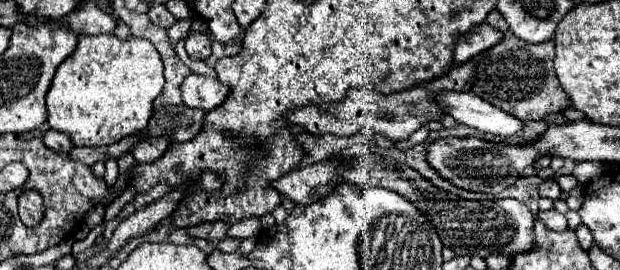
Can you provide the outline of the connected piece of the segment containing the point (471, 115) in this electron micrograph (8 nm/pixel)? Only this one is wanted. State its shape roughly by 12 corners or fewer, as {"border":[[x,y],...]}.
{"border":[[441,94],[459,124],[511,136],[523,128],[475,94]]}

